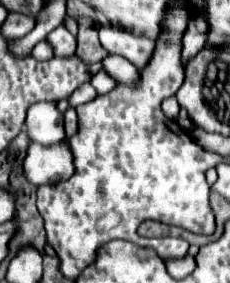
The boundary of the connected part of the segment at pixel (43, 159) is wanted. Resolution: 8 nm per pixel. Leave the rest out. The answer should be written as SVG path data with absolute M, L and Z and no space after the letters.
M34 142L30 144L24 160L24 174L32 184L40 186L68 180L72 172L74 172L74 156L70 152L68 142L52 144L50 148Z

